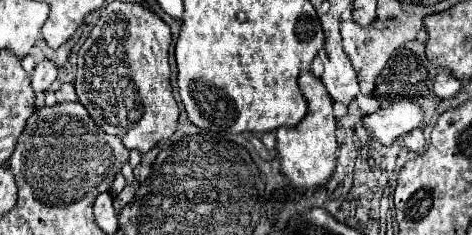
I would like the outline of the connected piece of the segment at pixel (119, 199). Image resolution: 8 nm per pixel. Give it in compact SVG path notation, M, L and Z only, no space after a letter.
M134 180L132 184L128 184L120 194L116 194L114 196L114 208L116 208L116 212L122 208L122 206L126 206L132 198L134 198L134 194L136 194L136 190L138 190L138 180Z

